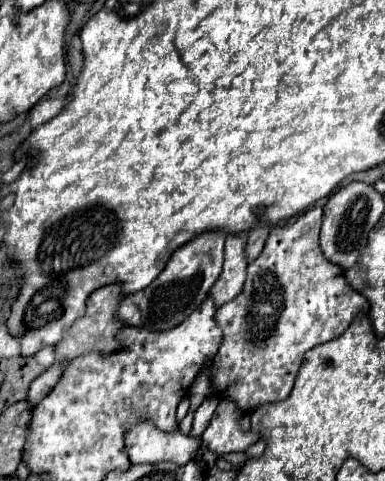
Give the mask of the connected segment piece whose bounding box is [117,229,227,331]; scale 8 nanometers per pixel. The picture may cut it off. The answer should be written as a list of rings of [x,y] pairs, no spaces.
[[[211,229],[195,235],[185,245],[177,247],[161,275],[149,287],[125,295],[125,299],[121,301],[121,309],[117,311],[125,325],[149,327],[151,331],[165,331],[181,323],[181,319],[185,319],[185,315],[189,315],[189,311],[193,311],[193,307],[197,307],[197,303],[205,299],[205,295],[221,275],[225,235],[227,233],[221,229]]]

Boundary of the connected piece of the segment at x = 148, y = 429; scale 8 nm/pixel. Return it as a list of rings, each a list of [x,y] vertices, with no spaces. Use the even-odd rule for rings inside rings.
[[[143,419],[125,431],[125,449],[131,463],[187,463],[197,455],[199,447],[201,443],[197,437],[183,435],[179,429],[163,431],[149,419]]]

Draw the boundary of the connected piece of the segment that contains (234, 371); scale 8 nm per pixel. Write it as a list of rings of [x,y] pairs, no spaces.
[[[315,207],[299,215],[291,223],[271,227],[263,251],[247,267],[247,281],[243,285],[243,291],[217,309],[217,323],[221,323],[223,343],[215,355],[213,389],[217,395],[233,397],[233,401],[237,401],[237,405],[245,413],[251,413],[259,405],[285,399],[293,389],[295,377],[303,363],[303,355],[313,347],[341,335],[349,327],[353,315],[369,309],[367,299],[351,289],[343,277],[343,271],[337,265],[329,263],[321,253],[321,213],[323,209]]]

